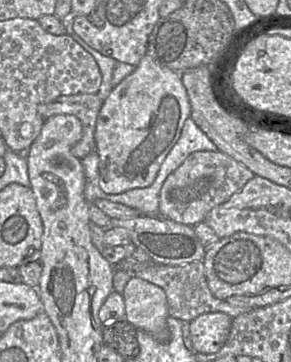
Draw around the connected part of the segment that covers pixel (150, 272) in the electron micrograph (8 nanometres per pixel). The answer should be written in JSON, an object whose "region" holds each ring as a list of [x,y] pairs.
{"region":[[[195,261],[186,265],[167,266],[149,264],[146,268],[136,272],[134,276],[159,286],[165,291],[169,316],[190,322],[201,314],[209,312],[223,312],[235,318],[254,308],[231,305],[215,298],[208,288],[203,261]]]}

